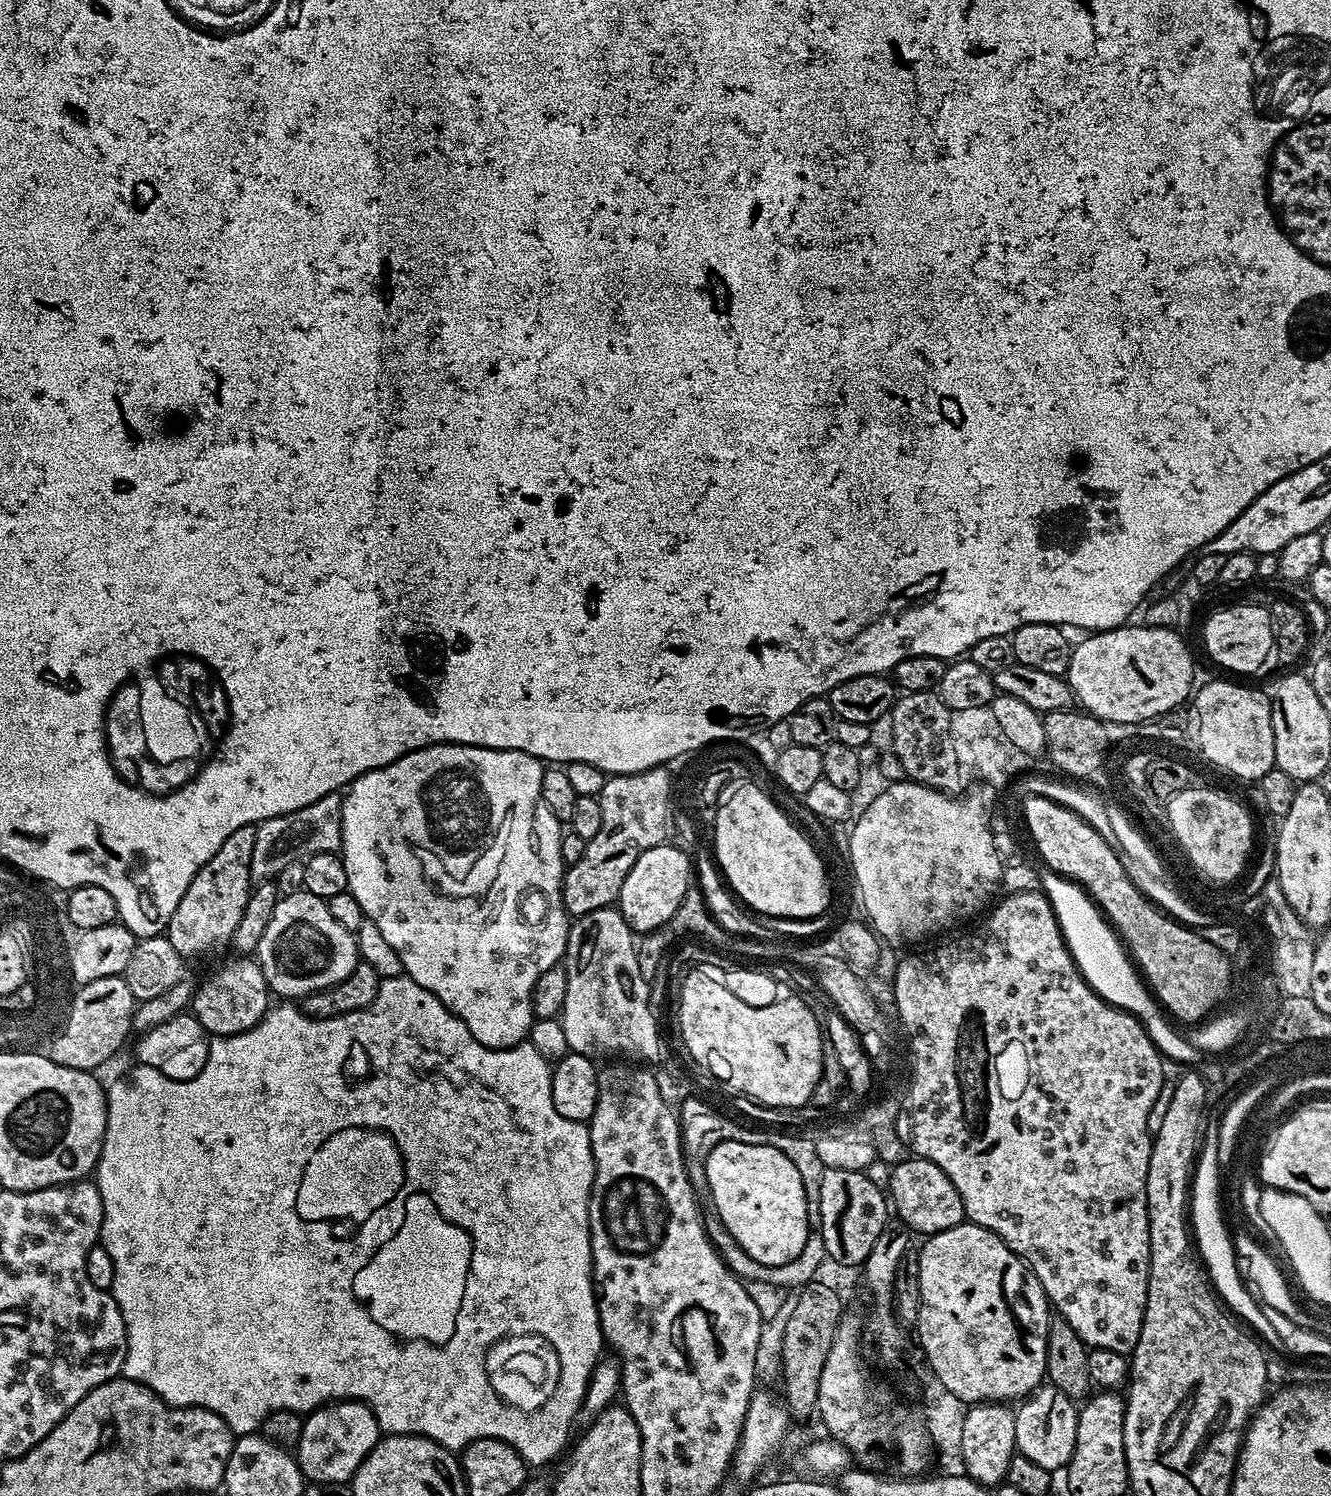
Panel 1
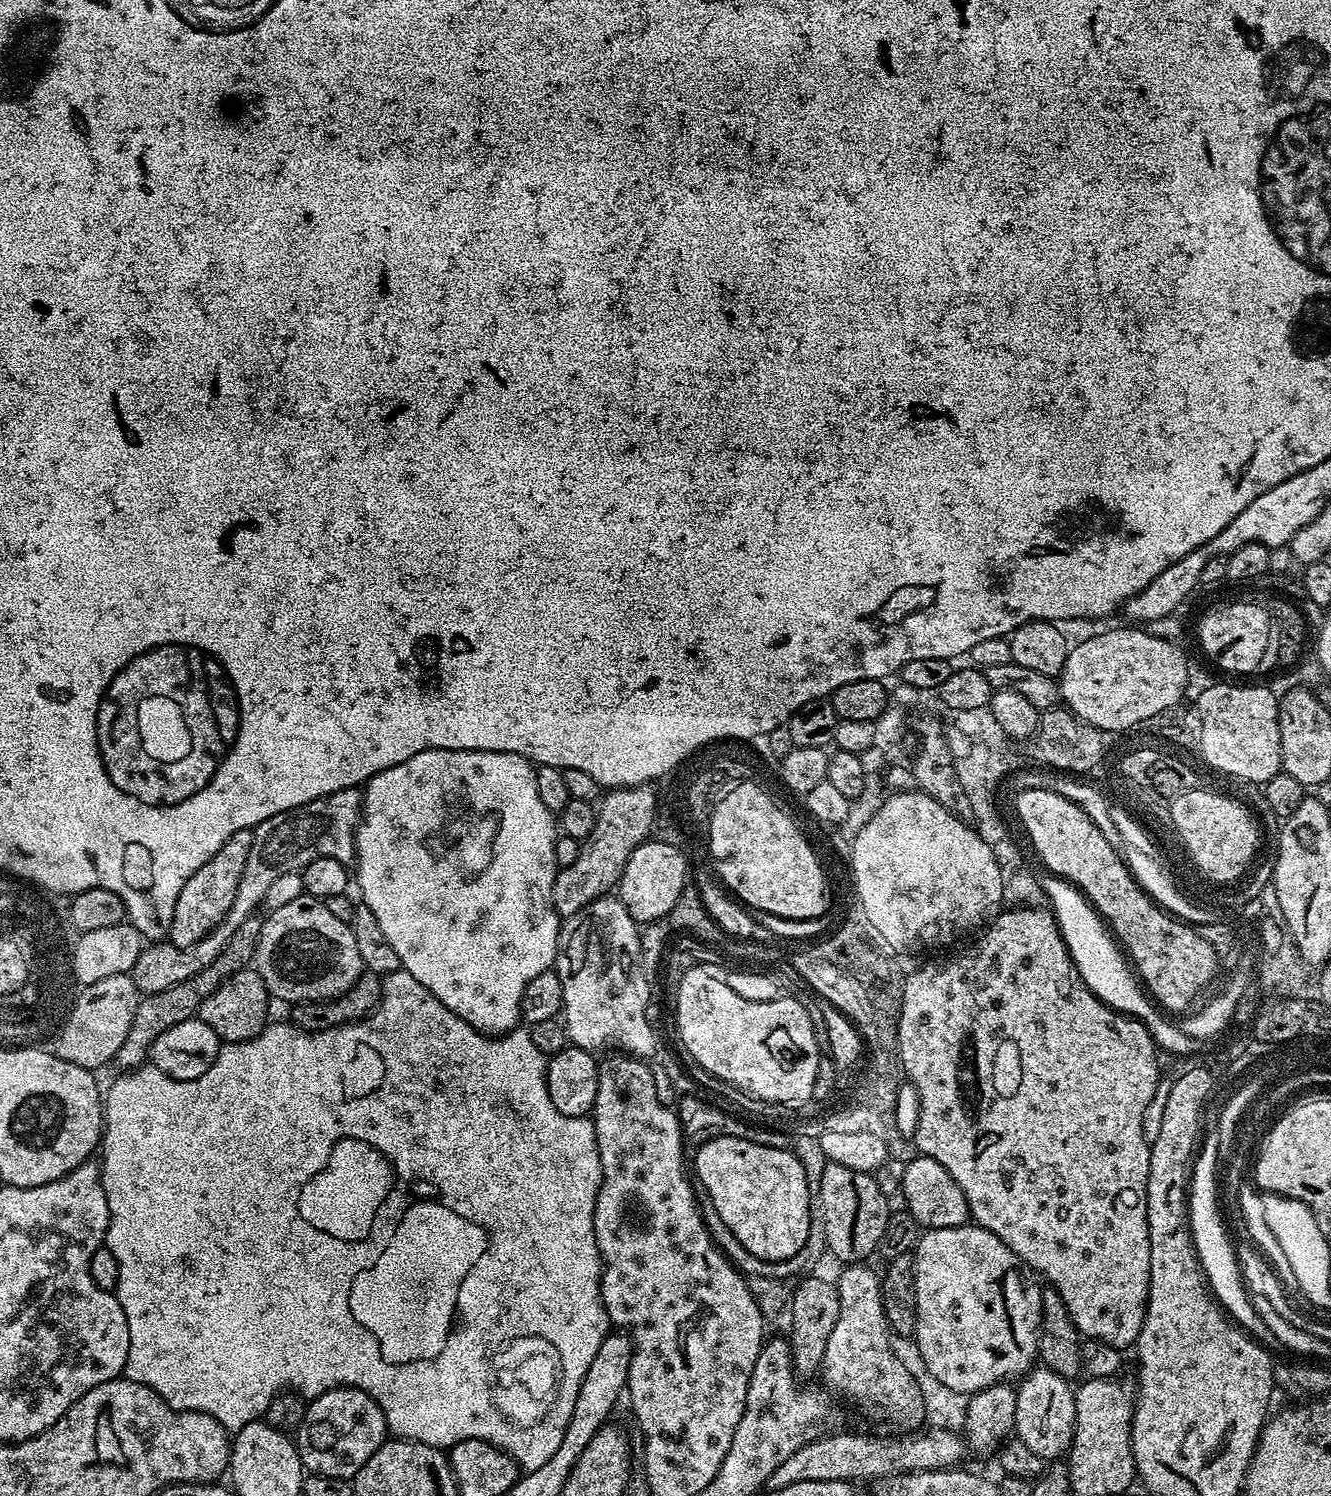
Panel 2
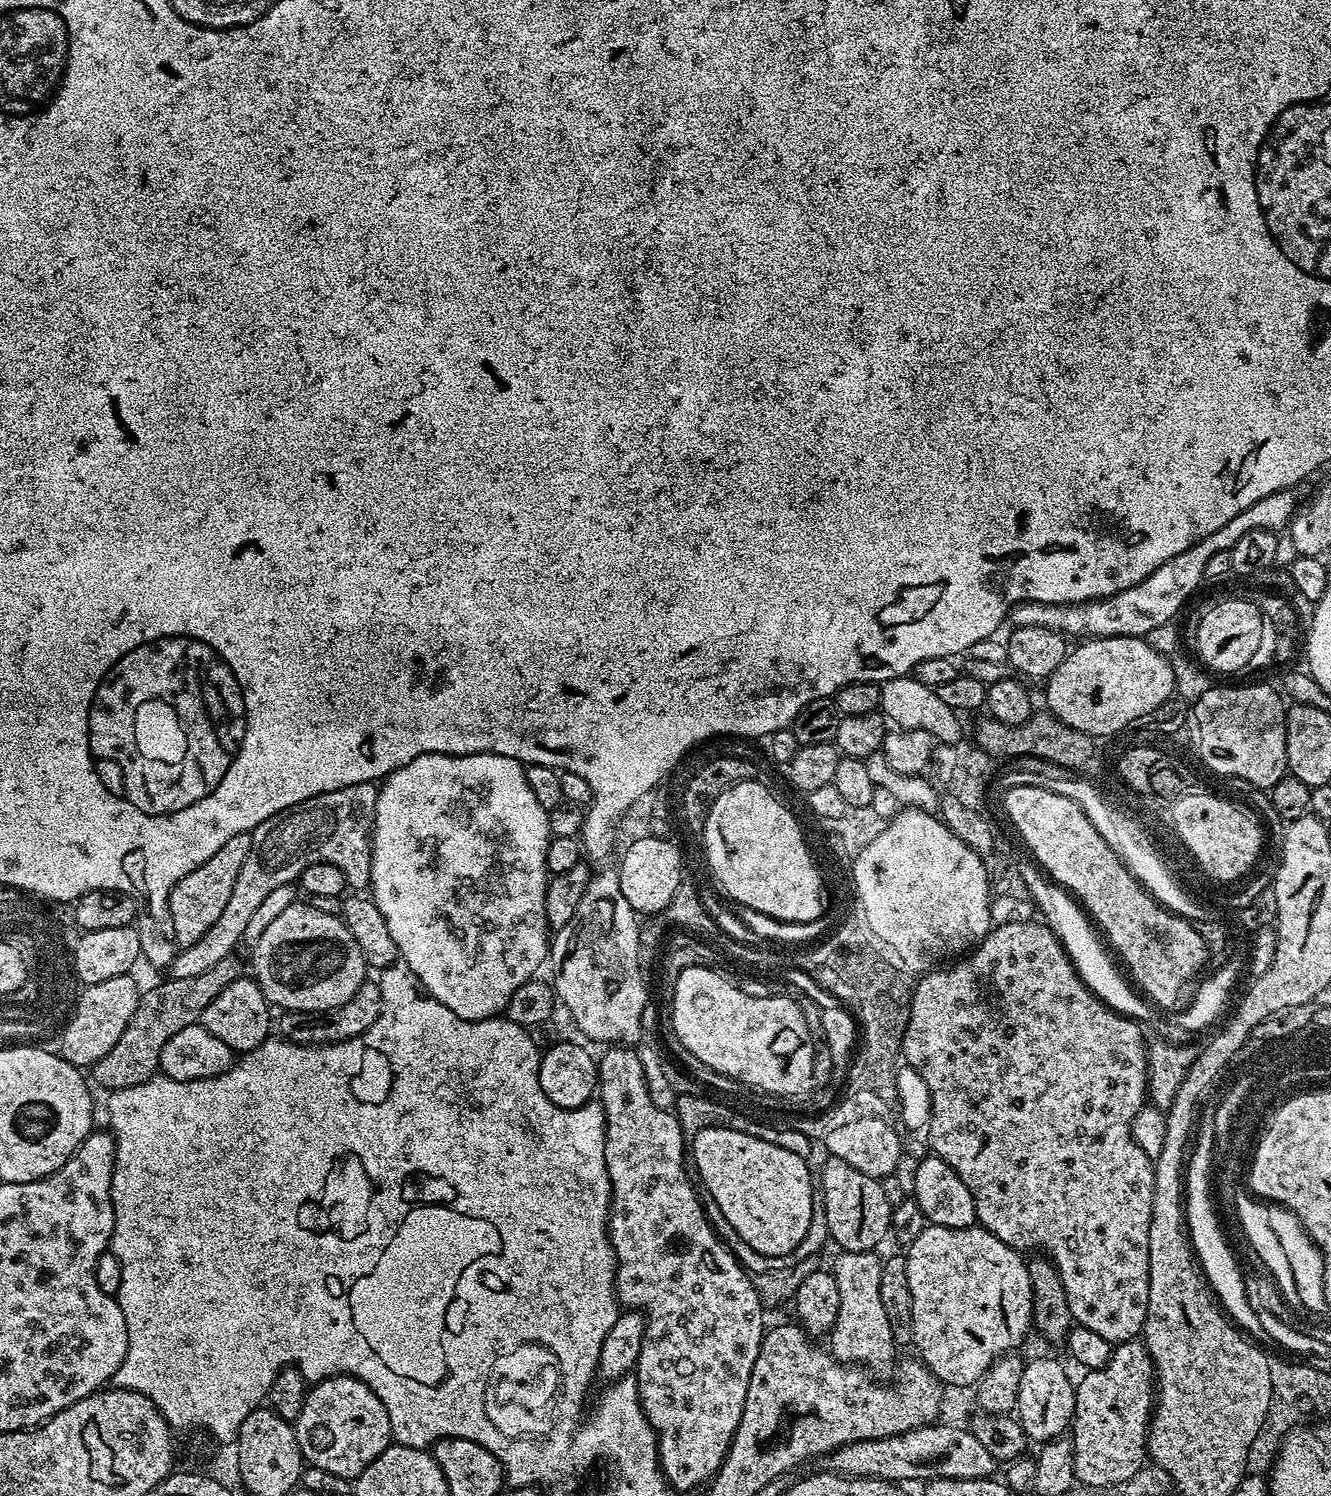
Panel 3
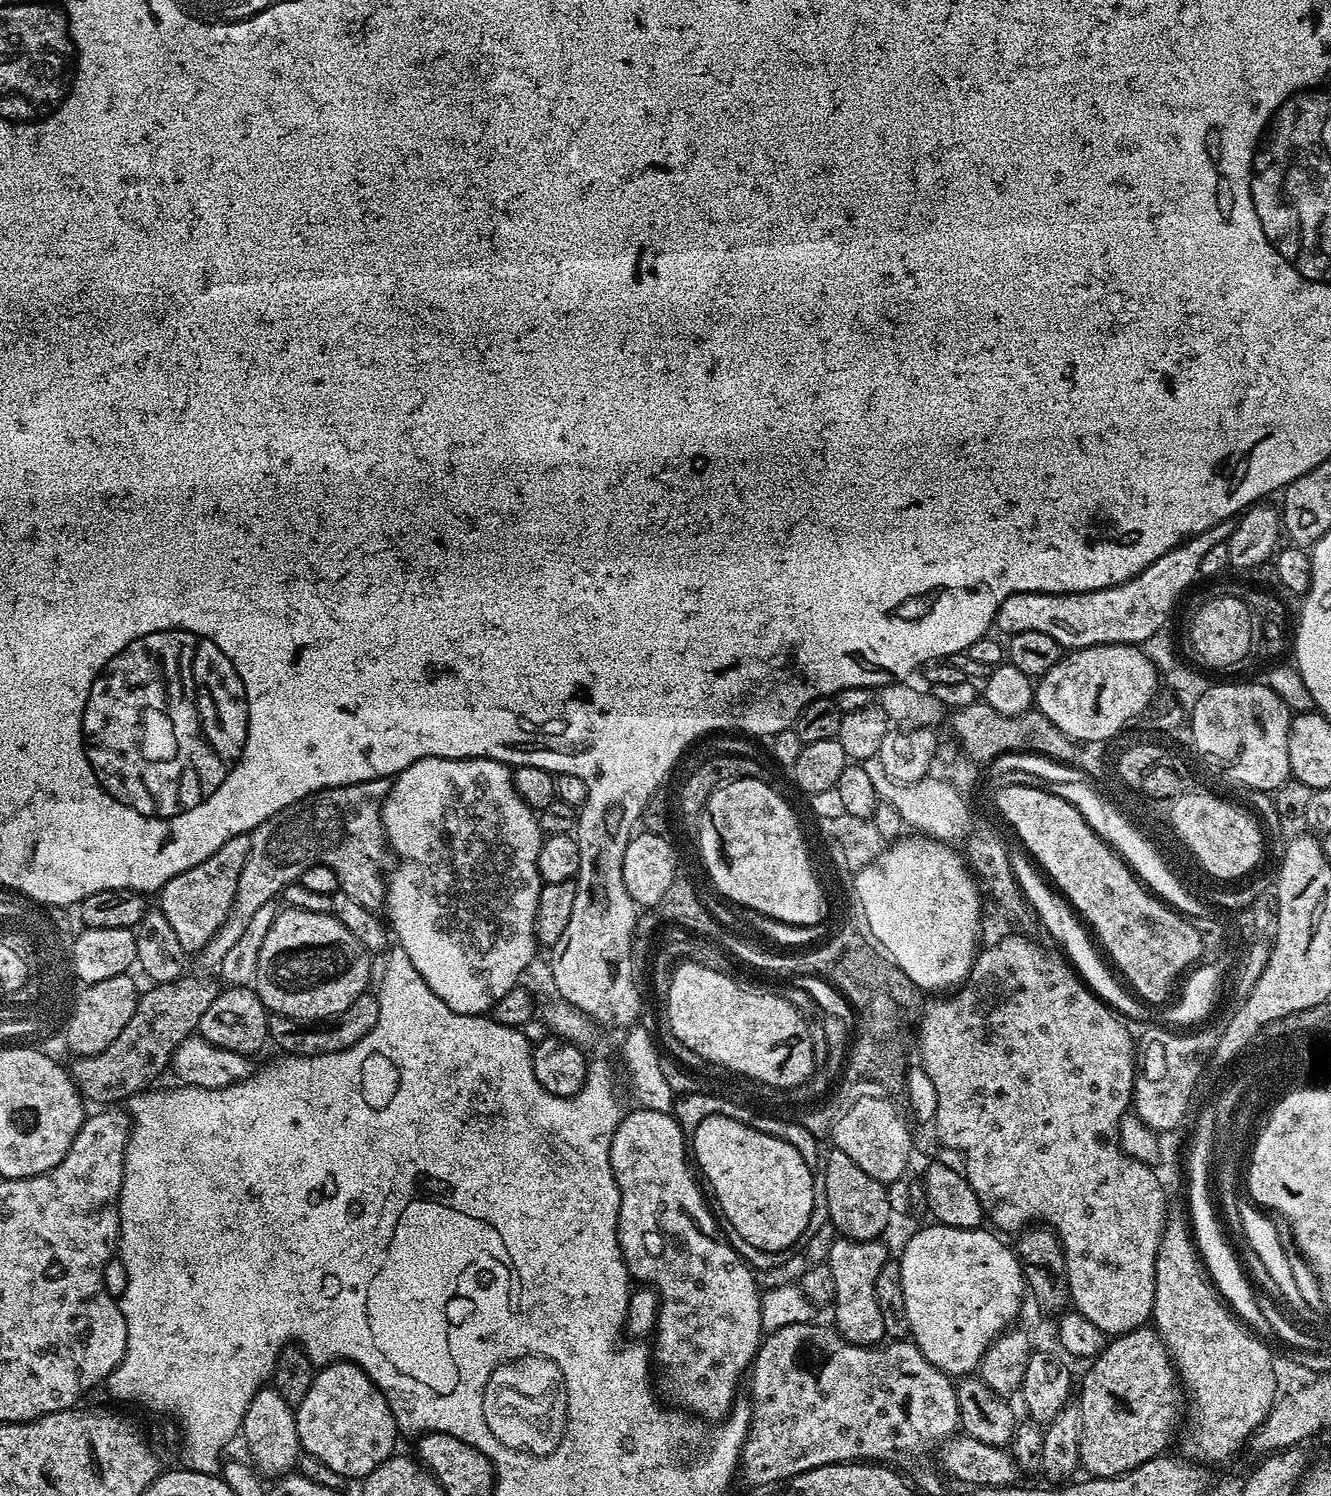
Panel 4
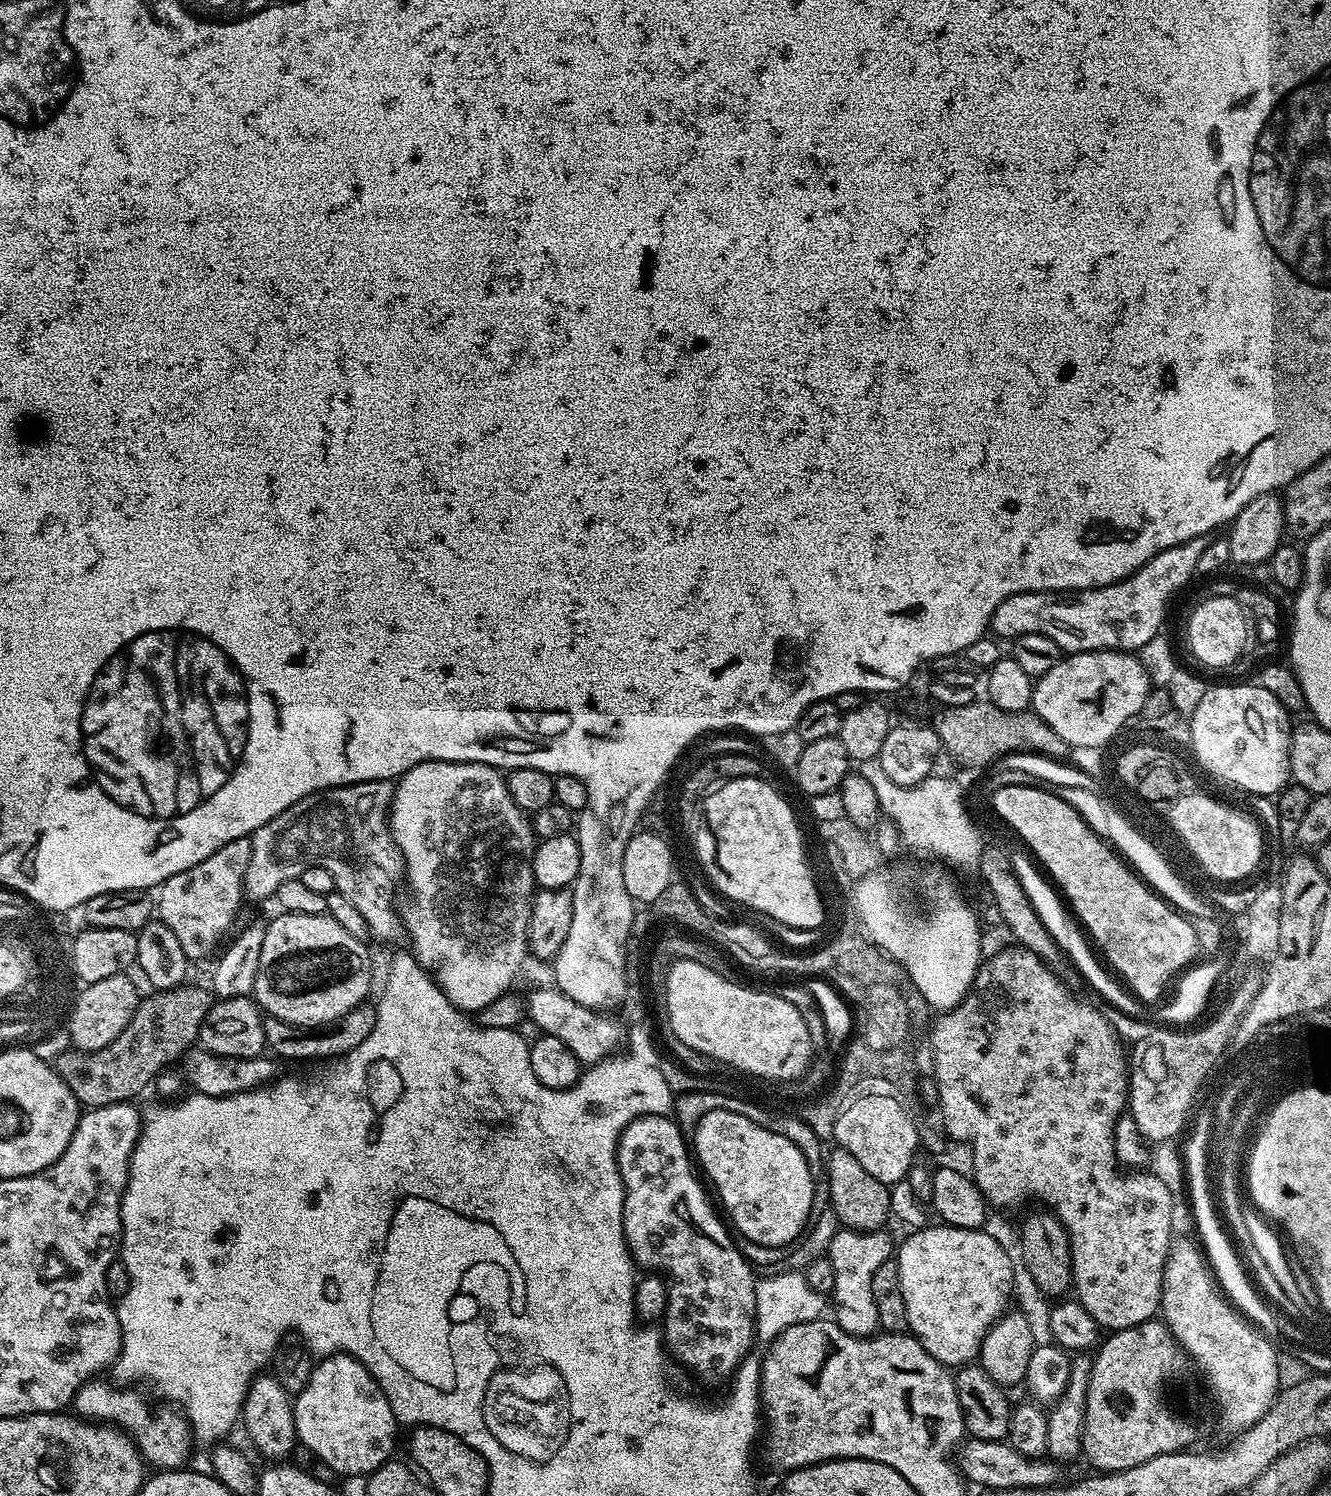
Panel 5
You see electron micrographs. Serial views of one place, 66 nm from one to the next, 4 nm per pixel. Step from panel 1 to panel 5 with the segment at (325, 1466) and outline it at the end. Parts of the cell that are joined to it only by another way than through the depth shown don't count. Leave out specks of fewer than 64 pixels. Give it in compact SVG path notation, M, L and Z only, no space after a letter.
M337 1354L323 1357L313 1367L308 1385L295 1397L294 1411L297 1441L308 1446L319 1463L324 1463L326 1467L333 1468L344 1476L367 1477L393 1459L398 1421L378 1382L373 1380L366 1366L353 1356Z

